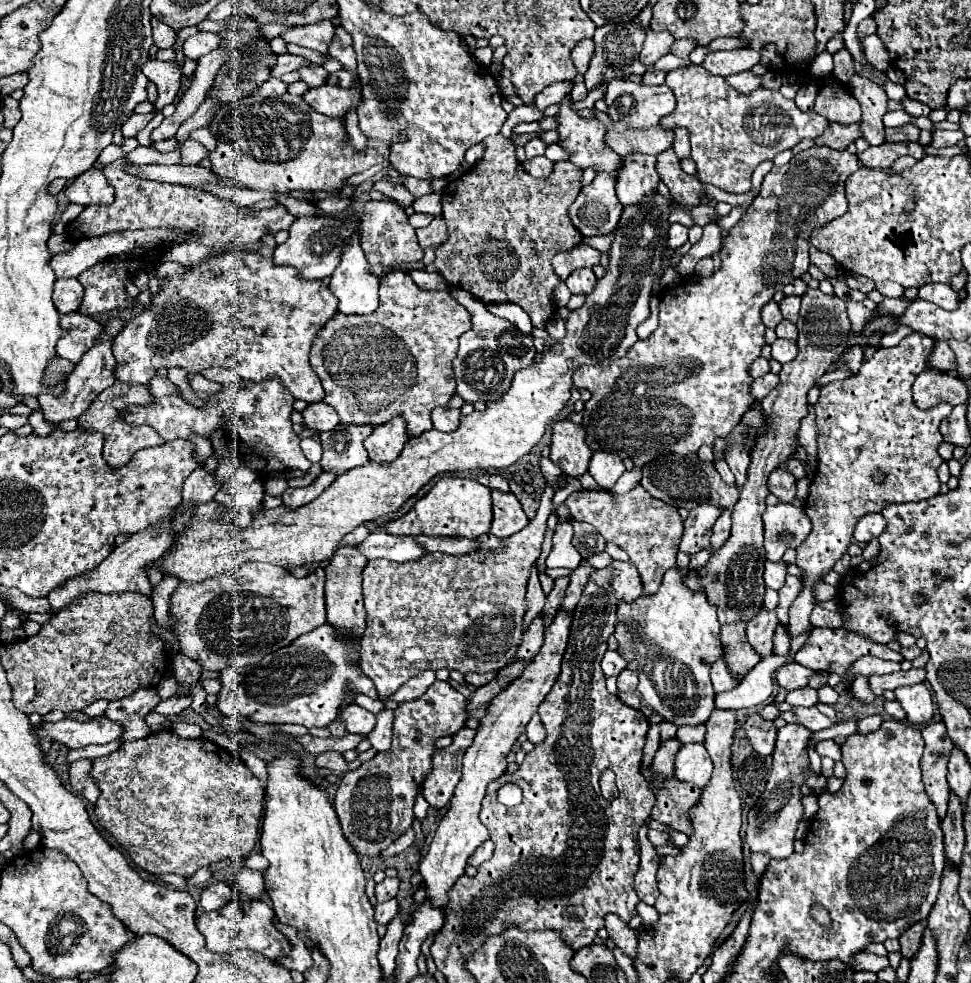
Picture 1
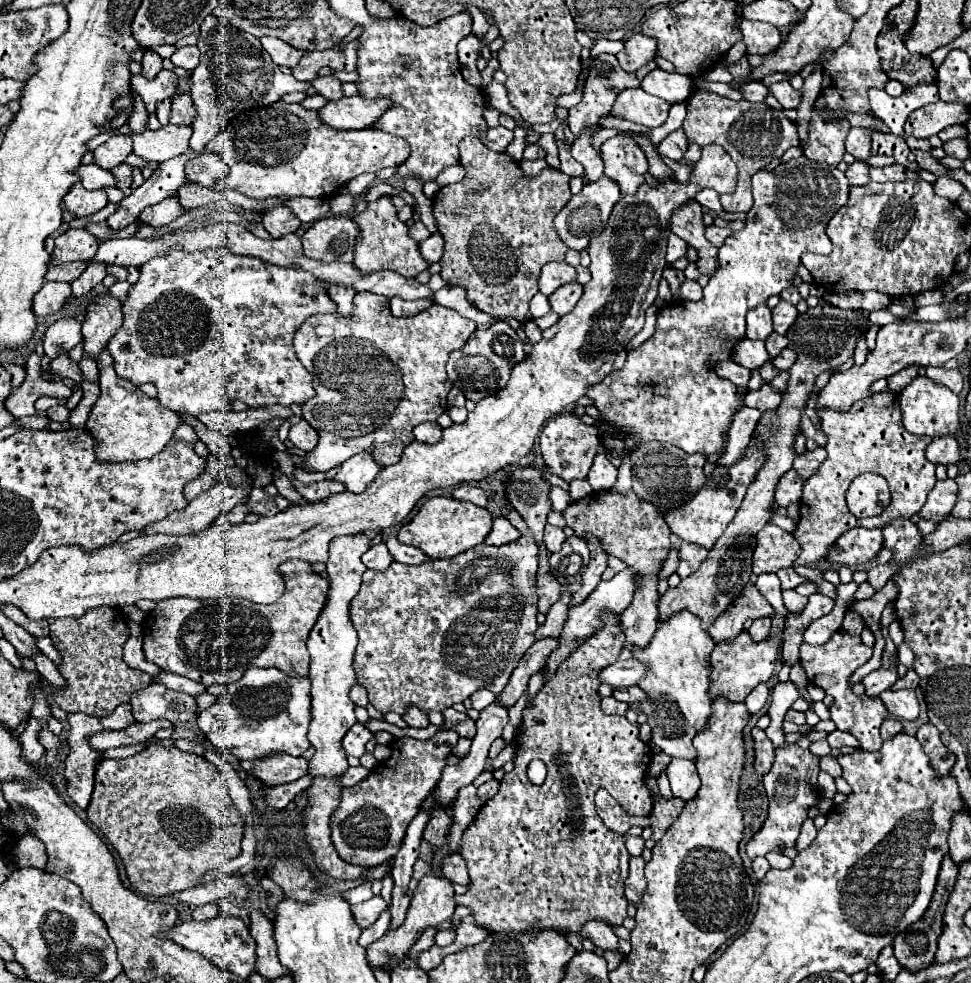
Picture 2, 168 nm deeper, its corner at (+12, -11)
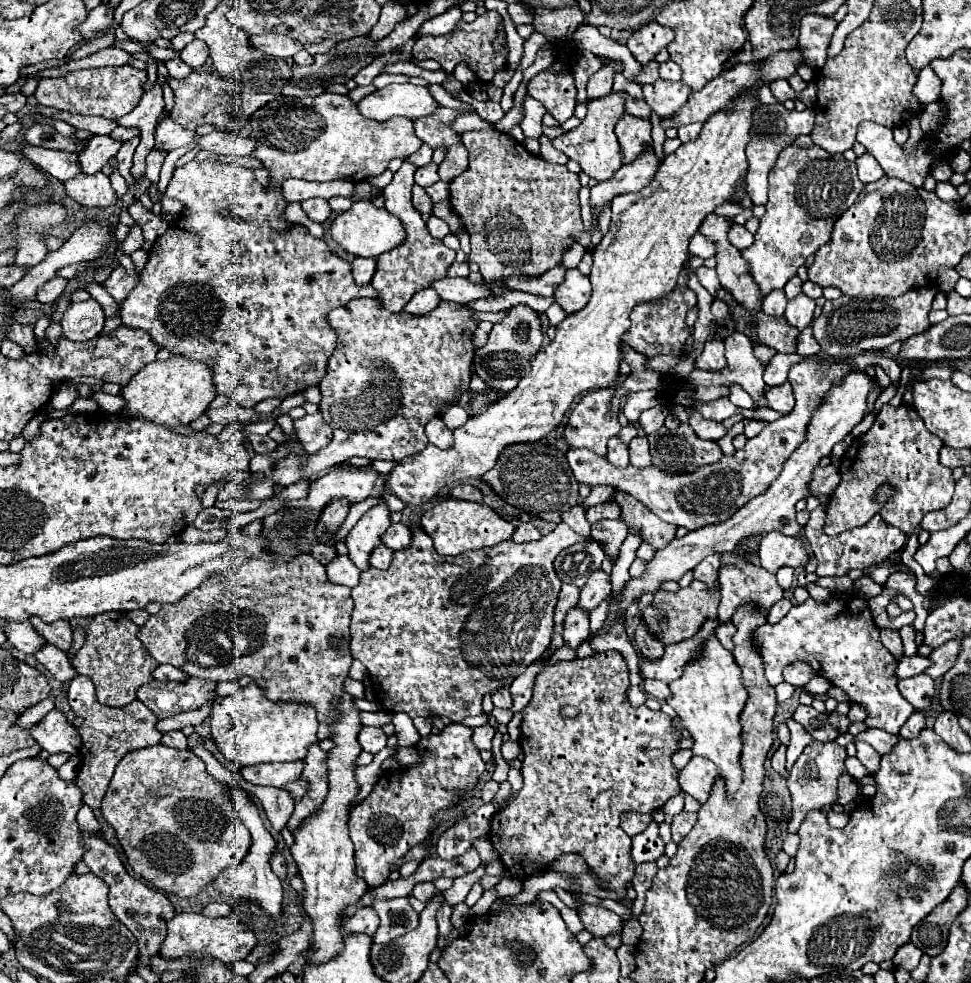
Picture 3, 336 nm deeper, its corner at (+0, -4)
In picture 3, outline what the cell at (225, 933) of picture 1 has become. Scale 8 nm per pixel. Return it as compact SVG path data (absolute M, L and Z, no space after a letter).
M176 914L168 922L168 934L160 948L162 958L180 958L190 954L202 954L202 956L214 956L226 964L236 964L240 960L246 960L246 956L252 952L252 948L258 944L258 934L244 922L236 920L234 916L222 916L222 918L206 918L204 914Z

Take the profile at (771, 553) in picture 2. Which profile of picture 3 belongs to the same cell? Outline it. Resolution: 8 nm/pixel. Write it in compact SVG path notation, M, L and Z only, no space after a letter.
M768 532L760 540L758 558L760 558L760 566L772 574L776 574L778 568L782 566L800 570L810 560L806 542L798 536L784 536L782 532Z

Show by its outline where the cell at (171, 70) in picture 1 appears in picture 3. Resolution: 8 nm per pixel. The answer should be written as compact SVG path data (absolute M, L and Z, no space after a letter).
M176 58L176 60L168 60L168 62L166 62L166 68L168 68L170 76L176 78L176 80L182 80L184 76L188 76L188 74L192 72L192 68L190 68L188 64L184 64L180 58Z

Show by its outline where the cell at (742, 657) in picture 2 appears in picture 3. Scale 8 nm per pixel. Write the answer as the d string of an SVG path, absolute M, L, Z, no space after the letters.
M842 594L838 598L824 604L808 598L804 604L794 606L778 624L762 624L754 630L754 646L762 656L766 680L770 686L780 684L782 670L796 660L804 660L816 674L822 674L834 686L842 688L850 702L864 706L868 714L864 720L866 726L898 734L914 708L896 688L896 660L882 646L866 600L856 594L848 594L848 598Z

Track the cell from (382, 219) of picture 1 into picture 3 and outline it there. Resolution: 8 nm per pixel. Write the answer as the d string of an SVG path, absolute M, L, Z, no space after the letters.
M404 160L400 170L394 174L392 182L382 190L384 208L390 214L394 214L404 224L404 230L406 230L406 238L404 238L404 244L400 244L400 248L392 248L392 250L388 250L376 258L376 272L374 272L372 282L370 282L376 288L378 296L382 298L384 308L390 312L402 312L402 308L408 304L408 300L418 290L428 288L428 284L432 280L444 278L448 266L454 262L454 256L456 256L456 252L446 248L442 244L442 240L436 240L434 236L430 236L426 222L422 220L422 216L412 206L414 172L416 172L416 166Z

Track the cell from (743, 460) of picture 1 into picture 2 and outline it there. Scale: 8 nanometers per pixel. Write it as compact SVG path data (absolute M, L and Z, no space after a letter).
M742 407L734 415L728 445L726 445L724 455L718 459L718 465L732 465L732 463L736 463L736 459L740 459L740 455L744 455L744 447L748 447L748 441L754 433L754 427L756 427L760 415L762 415L760 411L750 409L750 407Z

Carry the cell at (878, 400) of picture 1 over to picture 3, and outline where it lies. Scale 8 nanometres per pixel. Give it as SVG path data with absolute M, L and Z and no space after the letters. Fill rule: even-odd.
M888 404L882 406L872 428L866 434L862 434L860 438L856 438L854 444L842 456L840 484L836 486L836 492L832 492L832 496L828 498L828 504L826 504L824 534L838 536L856 526L864 526L874 514L880 514L888 524L892 524L892 526L900 528L904 534L908 534L914 526L920 524L920 520L928 512L944 508L952 500L952 494L954 494L954 478L952 478L952 470L944 468L938 460L940 448L942 448L942 440L936 434L926 430L922 418L916 414L914 408L910 408L910 406L894 408ZM882 482L890 482L898 490L896 490L896 496L888 504L878 506L878 504L874 504L872 496L874 496L874 488L878 488Z

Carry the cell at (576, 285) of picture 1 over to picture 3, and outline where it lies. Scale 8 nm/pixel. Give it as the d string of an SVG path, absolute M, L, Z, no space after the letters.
M576 268L568 270L566 280L556 288L554 298L566 314L574 314L580 308L584 308L590 300L590 280Z

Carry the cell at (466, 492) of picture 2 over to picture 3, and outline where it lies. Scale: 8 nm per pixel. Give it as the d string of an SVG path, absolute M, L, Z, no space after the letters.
M464 484L464 486L456 486L450 490L450 496L452 498L458 498L458 500L470 500L470 502L482 502L482 492L478 488L474 488L472 484Z

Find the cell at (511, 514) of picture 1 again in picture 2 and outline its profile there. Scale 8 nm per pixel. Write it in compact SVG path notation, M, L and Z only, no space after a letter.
M498 517L494 519L494 527L488 535L488 545L506 545L506 543L512 543L520 537L520 531L516 527L512 527L504 517Z

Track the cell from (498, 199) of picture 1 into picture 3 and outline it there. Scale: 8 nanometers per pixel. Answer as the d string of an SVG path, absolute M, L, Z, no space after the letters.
M498 130L464 132L462 144L468 150L470 166L450 182L450 204L472 238L468 260L480 266L486 284L496 284L494 296L502 296L510 288L500 288L500 280L508 276L542 276L562 262L564 252L574 244L574 236L584 230L578 202L580 180L564 164L552 164L540 156L532 156L510 134Z

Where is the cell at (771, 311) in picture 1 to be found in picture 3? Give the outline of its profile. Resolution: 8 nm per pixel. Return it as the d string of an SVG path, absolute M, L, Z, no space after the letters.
M770 292L764 300L762 300L762 312L768 316L784 316L784 308L786 308L786 294L784 292Z

